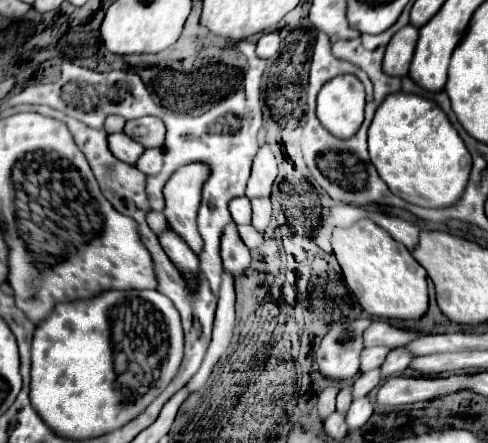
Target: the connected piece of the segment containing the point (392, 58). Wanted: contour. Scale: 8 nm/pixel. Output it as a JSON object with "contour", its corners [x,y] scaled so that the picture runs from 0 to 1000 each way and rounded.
{"contour":[[[830,56],[805,79],[785,133],[785,160],[793,169],[826,174],[838,165],[838,142],[846,133],[855,84],[859,84],[859,65],[850,65],[846,56]]]}

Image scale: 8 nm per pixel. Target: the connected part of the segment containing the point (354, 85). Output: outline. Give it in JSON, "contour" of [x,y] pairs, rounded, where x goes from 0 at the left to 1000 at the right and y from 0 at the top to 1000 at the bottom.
{"contour":[[[691,169],[650,214],[650,264],[686,309],[723,309],[744,278],[748,201],[727,169]]]}

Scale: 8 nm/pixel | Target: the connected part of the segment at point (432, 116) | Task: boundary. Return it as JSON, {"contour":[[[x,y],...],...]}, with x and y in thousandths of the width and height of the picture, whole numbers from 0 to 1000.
{"contour":[[[814,205],[773,242],[756,287],[756,350],[777,400],[822,449],[867,463],[928,463],[957,418],[965,350],[908,246],[863,214]]]}

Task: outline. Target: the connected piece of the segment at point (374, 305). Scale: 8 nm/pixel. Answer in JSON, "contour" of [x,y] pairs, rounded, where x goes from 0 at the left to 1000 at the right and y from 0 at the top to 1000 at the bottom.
{"contour":[[[740,494],[711,517],[686,512],[678,553],[715,652],[756,711],[826,725],[871,711],[879,693],[875,612],[846,585],[826,549],[809,544],[773,503],[760,494]]]}

